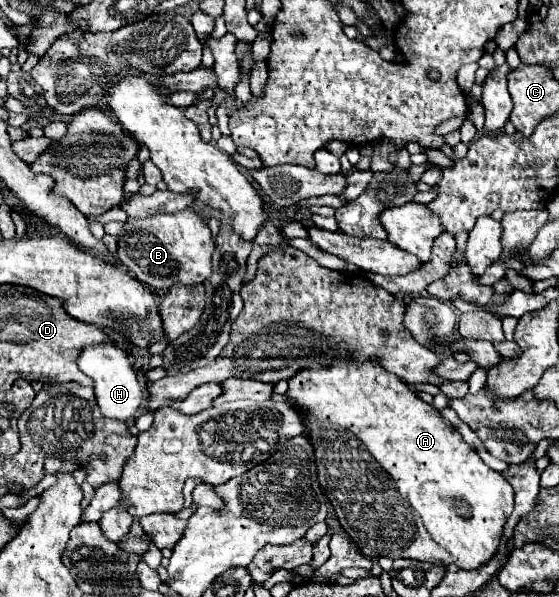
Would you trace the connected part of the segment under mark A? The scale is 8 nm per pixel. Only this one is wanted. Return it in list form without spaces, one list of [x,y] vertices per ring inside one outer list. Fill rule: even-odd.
[[[332,357],[330,365],[308,367],[304,371],[298,371],[288,381],[288,391],[284,393],[284,399],[294,403],[298,407],[300,415],[304,417],[304,427],[306,427],[304,433],[310,437],[310,443],[314,447],[314,461],[318,465],[324,465],[324,471],[326,471],[326,477],[318,477],[318,481],[320,481],[322,489],[326,491],[326,497],[330,499],[340,525],[344,527],[348,537],[360,547],[360,551],[366,557],[386,555],[392,559],[410,557],[410,559],[428,561],[428,563],[442,563],[442,565],[458,563],[458,567],[462,567],[462,569],[476,569],[476,567],[482,567],[484,563],[488,563],[492,559],[492,555],[498,549],[500,537],[502,537],[502,527],[514,509],[514,491],[512,491],[510,483],[502,477],[502,473],[490,469],[478,457],[478,453],[462,441],[458,431],[448,421],[444,421],[444,417],[440,415],[438,409],[424,403],[400,377],[384,371],[380,367],[380,359],[368,359],[368,361],[358,363],[354,359]]]

